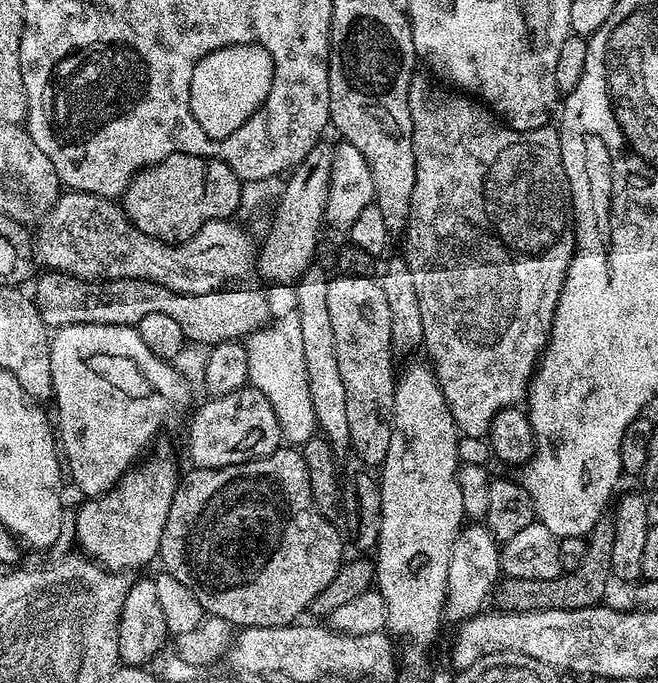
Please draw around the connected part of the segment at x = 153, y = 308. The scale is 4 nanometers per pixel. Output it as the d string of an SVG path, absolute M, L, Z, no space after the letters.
M48 270L44 274L40 281L35 281L34 299L40 317L52 330L71 324L139 326L146 314L166 314L182 326L185 341L213 346L224 340L243 341L259 332L270 320L267 298L252 288L240 288L244 286L185 296L182 292L138 278L83 280L65 272Z

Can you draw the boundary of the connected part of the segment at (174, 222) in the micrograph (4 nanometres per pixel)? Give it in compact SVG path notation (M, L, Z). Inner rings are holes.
M179 152L166 158L160 164L152 164L144 168L128 184L122 197L122 207L128 221L142 230L142 234L153 236L156 240L164 240L167 244L183 242L194 238L202 226L211 220L227 220L235 217L240 207L241 179L221 160L213 160L207 156L187 156Z

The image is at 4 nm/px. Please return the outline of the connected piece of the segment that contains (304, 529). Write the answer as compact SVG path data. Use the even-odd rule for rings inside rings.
M281 446L274 454L263 456L257 460L251 460L245 464L235 464L225 468L197 468L192 472L183 473L182 479L177 483L174 502L170 502L170 514L166 514L166 530L162 530L162 542L160 543L159 563L163 571L168 572L174 578L178 578L191 592L195 592L200 605L203 606L208 616L217 616L226 622L230 622L237 629L261 628L262 626L286 626L297 623L309 611L311 603L318 594L325 590L342 561L345 559L345 541L342 532L328 521L329 517L316 509L314 498L310 494L310 474L306 474L306 462L303 451L292 446Z

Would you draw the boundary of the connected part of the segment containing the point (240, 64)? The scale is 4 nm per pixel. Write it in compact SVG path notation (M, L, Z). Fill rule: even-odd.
M252 38L228 46L198 66L192 82L192 120L206 140L220 140L222 136L226 136L226 142L232 140L234 134L268 108L268 94L276 88L278 64L282 64L276 58L278 54L274 56L266 44Z

